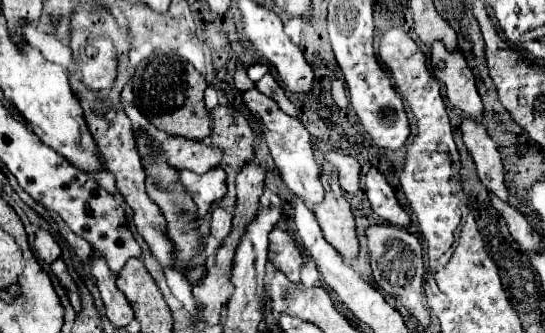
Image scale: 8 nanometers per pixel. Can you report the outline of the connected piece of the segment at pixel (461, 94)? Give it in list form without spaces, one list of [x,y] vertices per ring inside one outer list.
[[[433,41],[431,49],[433,75],[445,83],[445,91],[455,109],[473,119],[481,119],[483,103],[477,93],[475,77],[461,51],[447,51],[443,41]]]

